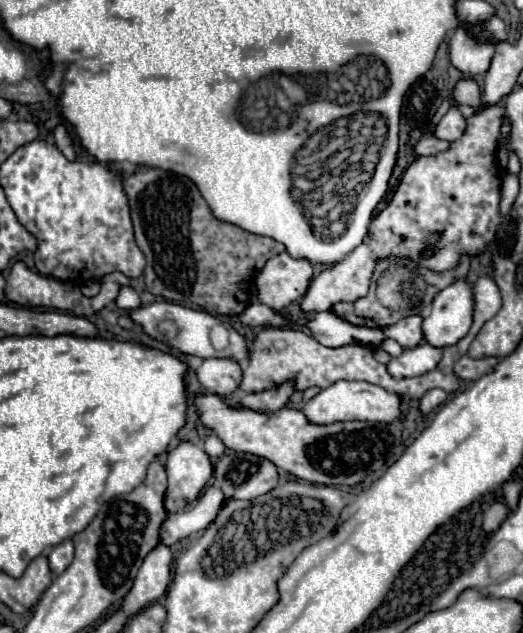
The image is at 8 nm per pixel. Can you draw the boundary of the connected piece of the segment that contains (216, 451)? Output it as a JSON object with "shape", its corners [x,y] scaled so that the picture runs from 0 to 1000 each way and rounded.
{"shape":[[[402,686],[394,695],[390,695],[390,711],[402,724],[417,724],[432,714],[432,705],[424,701],[424,695],[413,689],[413,686]]]}

